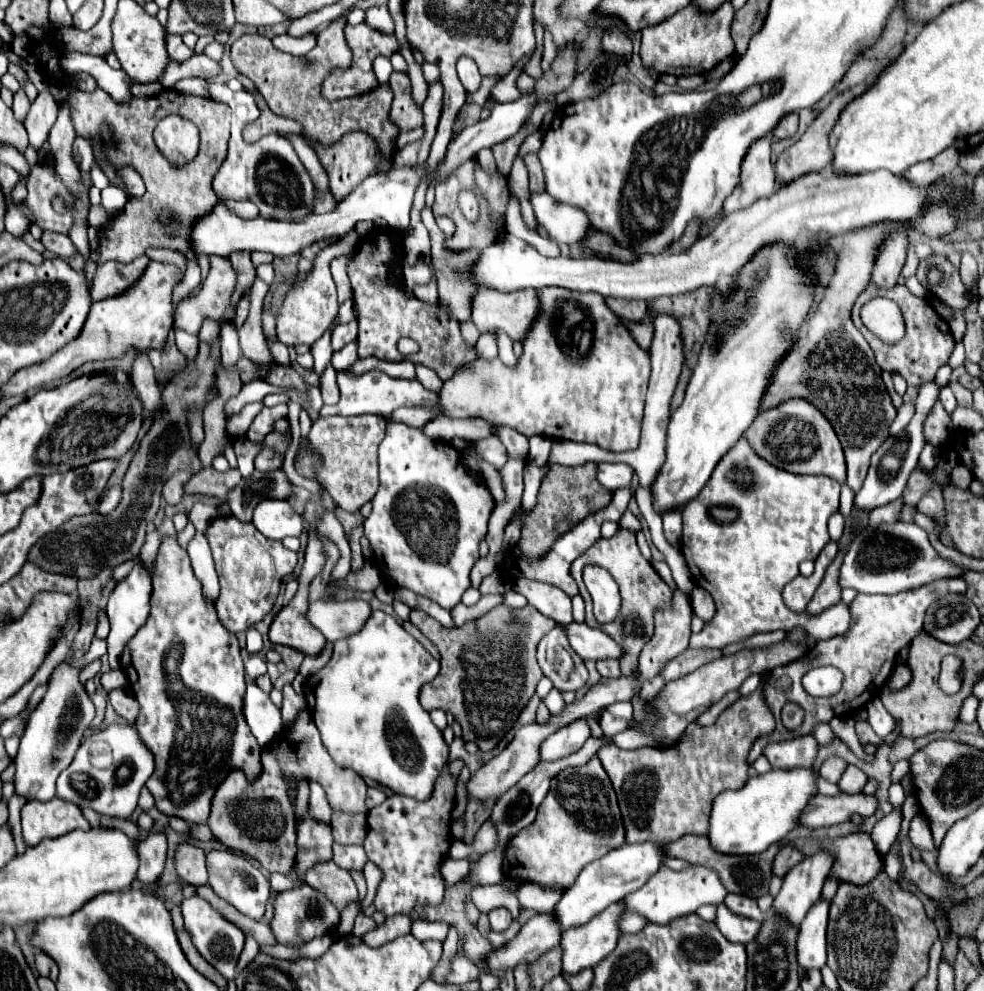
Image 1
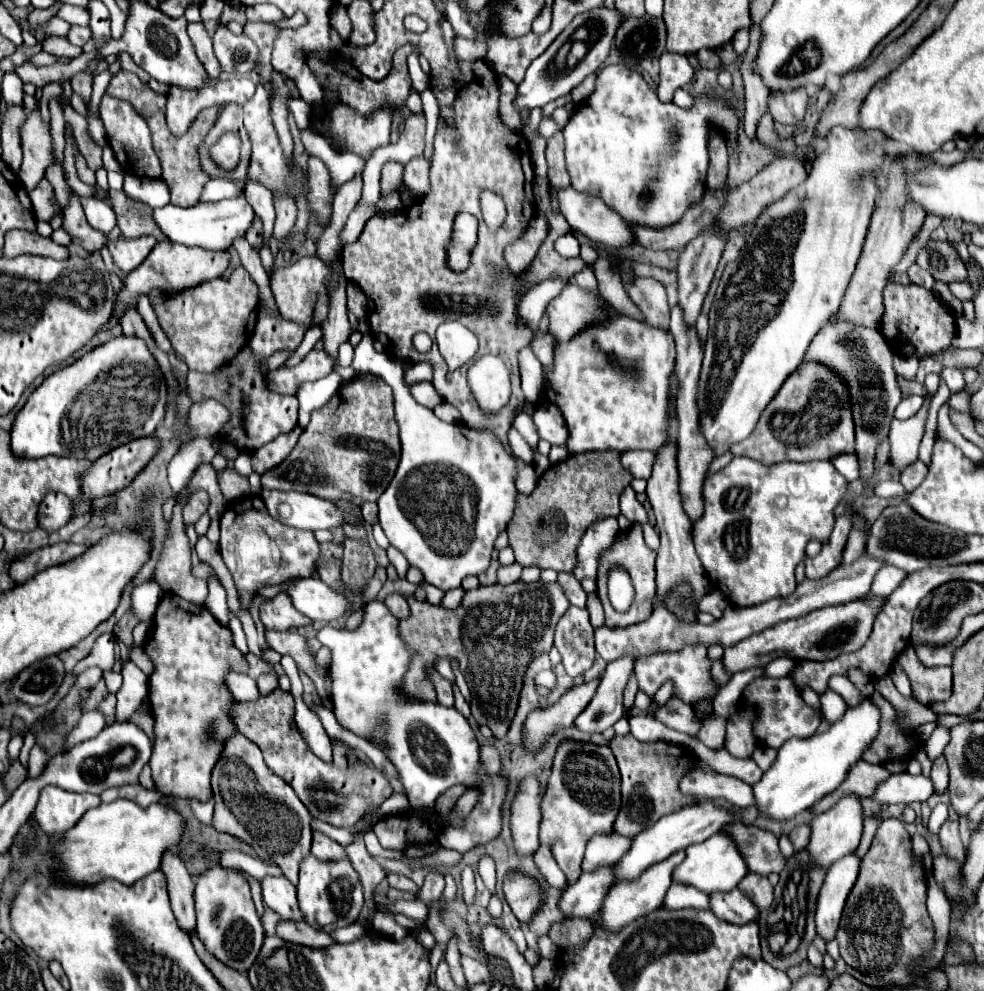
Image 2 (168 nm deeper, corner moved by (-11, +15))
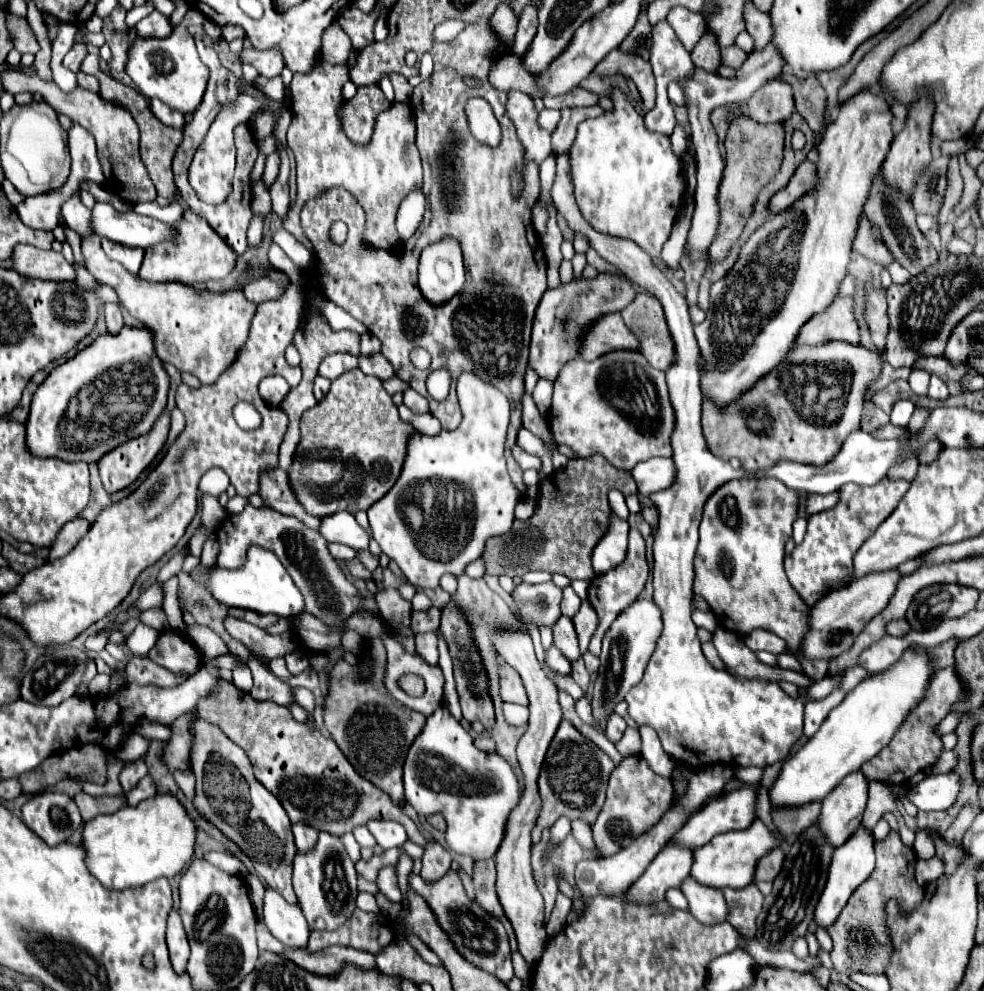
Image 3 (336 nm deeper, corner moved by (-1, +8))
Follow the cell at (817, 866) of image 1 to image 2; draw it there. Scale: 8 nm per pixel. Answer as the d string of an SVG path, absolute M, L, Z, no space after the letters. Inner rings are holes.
M854 794L844 796L834 808L830 808L828 812L818 814L812 820L812 838L808 844L808 852L810 852L810 860L816 868L830 868L836 860L848 856L850 852L856 850L856 846L860 844L860 836L862 836L862 810L860 810L860 798Z

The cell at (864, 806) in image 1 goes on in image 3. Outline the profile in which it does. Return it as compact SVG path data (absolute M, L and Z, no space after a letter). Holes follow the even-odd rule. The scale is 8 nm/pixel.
M954 771L928 775L910 787L910 801L922 811L946 811L956 803L962 789L962 777Z

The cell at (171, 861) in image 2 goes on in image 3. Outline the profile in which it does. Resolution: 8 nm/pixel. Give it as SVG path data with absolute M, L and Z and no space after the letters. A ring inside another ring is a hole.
M172 911L168 917L168 931L166 931L166 943L170 951L170 963L176 973L186 973L186 963L188 963L188 939L180 921L178 911Z

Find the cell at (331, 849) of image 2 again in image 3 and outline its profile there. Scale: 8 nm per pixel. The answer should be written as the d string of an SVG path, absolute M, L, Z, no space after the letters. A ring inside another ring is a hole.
M296 823L296 825L292 825L292 833L294 833L294 841L296 841L298 851L304 853L314 847L316 835L318 835L318 831L314 831L314 827L304 825L304 823Z

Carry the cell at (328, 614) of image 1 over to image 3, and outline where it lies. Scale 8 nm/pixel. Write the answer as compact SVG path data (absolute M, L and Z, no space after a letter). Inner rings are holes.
M252 545L246 553L246 563L238 569L222 569L218 565L212 565L208 569L208 579L204 581L204 589L218 601L228 607L240 607L258 611L262 615L272 613L278 617L290 617L302 611L304 599L300 591L296 589L294 581L278 561L278 557L258 545Z

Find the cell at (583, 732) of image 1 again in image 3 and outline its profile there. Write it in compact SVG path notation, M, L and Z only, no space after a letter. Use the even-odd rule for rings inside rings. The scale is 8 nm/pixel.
M636 599L606 631L602 639L602 653L600 653L600 671L598 679L594 683L594 695L592 695L592 709L594 717L600 723L602 717L610 715L614 705L624 701L626 693L642 679L646 663L650 661L650 655L654 653L656 641L662 635L662 615L660 607L654 603L654 599Z

